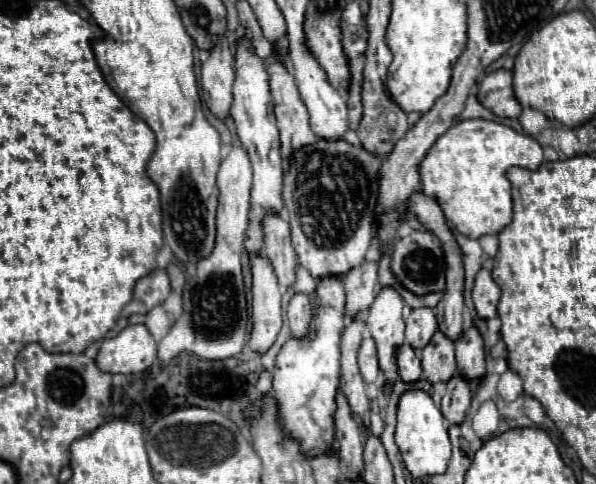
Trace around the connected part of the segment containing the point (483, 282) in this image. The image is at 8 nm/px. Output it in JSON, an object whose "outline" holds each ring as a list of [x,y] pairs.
{"outline":[[[480,270],[476,274],[476,282],[472,288],[472,302],[476,308],[476,314],[484,320],[496,316],[496,304],[500,300],[500,288],[492,280],[488,270]]]}

